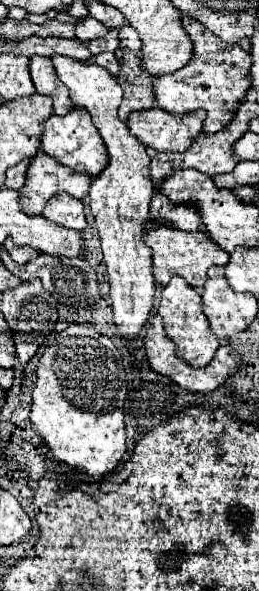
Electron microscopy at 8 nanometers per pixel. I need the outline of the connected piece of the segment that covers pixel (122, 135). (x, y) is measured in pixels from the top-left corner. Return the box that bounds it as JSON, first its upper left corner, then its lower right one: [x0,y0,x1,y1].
[51,55,156,339]

